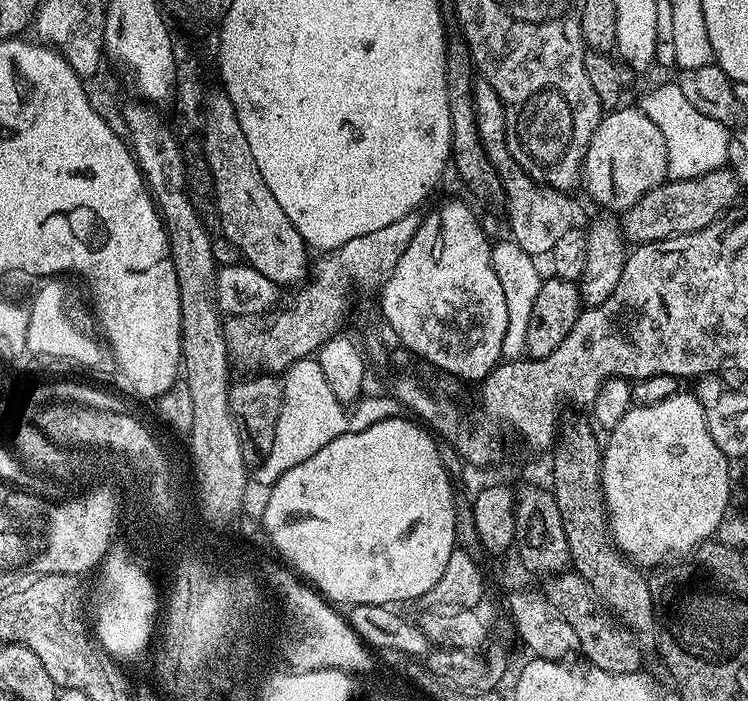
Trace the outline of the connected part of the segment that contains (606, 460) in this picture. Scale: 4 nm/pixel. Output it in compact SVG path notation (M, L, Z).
M676 392L657 404L644 404L641 408L632 406L607 436L600 458L600 485L604 491L604 508L608 512L608 531L627 559L641 569L656 570L687 557L719 533L721 522L730 512L730 460L718 442L714 442L700 399L695 394Z

